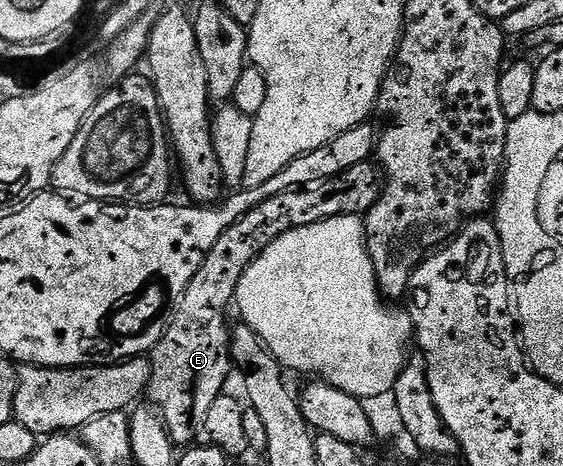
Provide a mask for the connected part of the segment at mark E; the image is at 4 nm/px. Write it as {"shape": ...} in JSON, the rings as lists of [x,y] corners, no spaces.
{"shape":[[[370,161],[357,164],[349,168],[339,178],[331,178],[328,182],[316,185],[314,188],[302,190],[286,190],[284,194],[273,196],[265,200],[255,210],[250,210],[239,222],[234,222],[213,244],[209,256],[201,264],[197,276],[189,280],[189,288],[185,288],[183,299],[179,301],[179,307],[167,330],[161,336],[149,355],[151,363],[151,383],[147,385],[146,397],[151,398],[150,405],[154,407],[160,418],[163,419],[163,426],[167,429],[167,435],[171,437],[172,443],[179,448],[187,448],[196,441],[195,438],[204,433],[203,425],[209,416],[209,408],[213,408],[213,400],[224,393],[227,377],[233,374],[233,363],[231,360],[231,335],[227,318],[223,315],[223,309],[235,302],[235,293],[241,284],[241,276],[248,270],[258,258],[260,252],[269,248],[273,240],[280,238],[285,232],[305,228],[309,224],[317,224],[329,220],[333,216],[345,216],[350,219],[354,214],[366,215],[383,195],[384,179],[381,177],[381,170],[378,165]]]}

